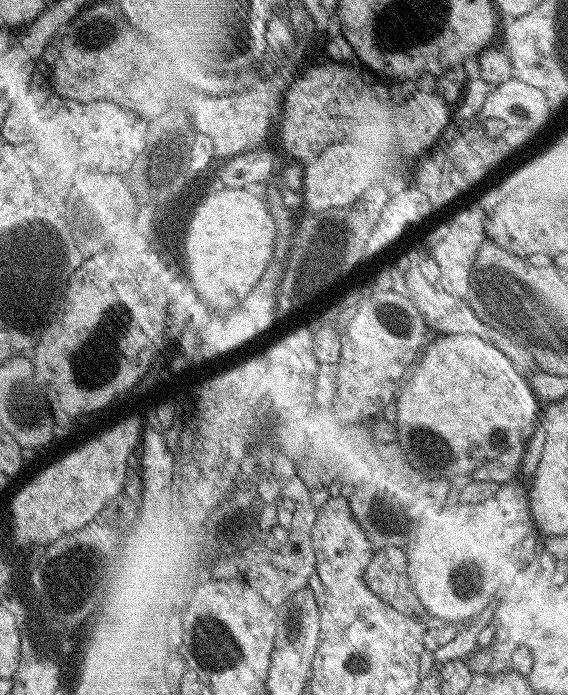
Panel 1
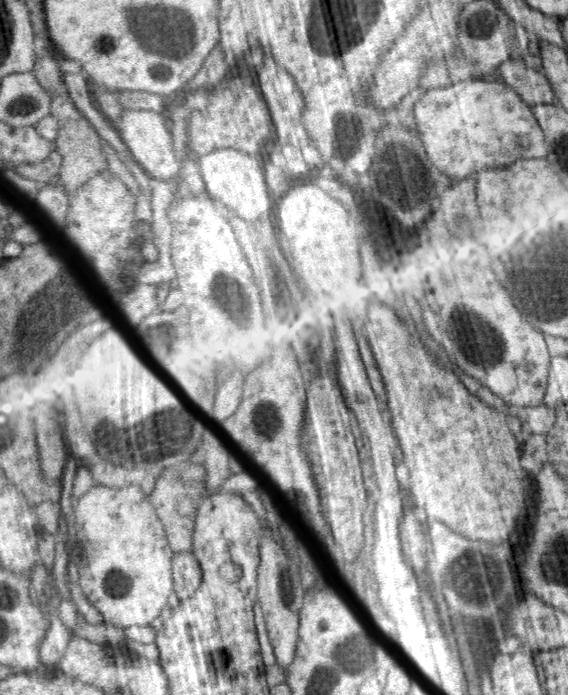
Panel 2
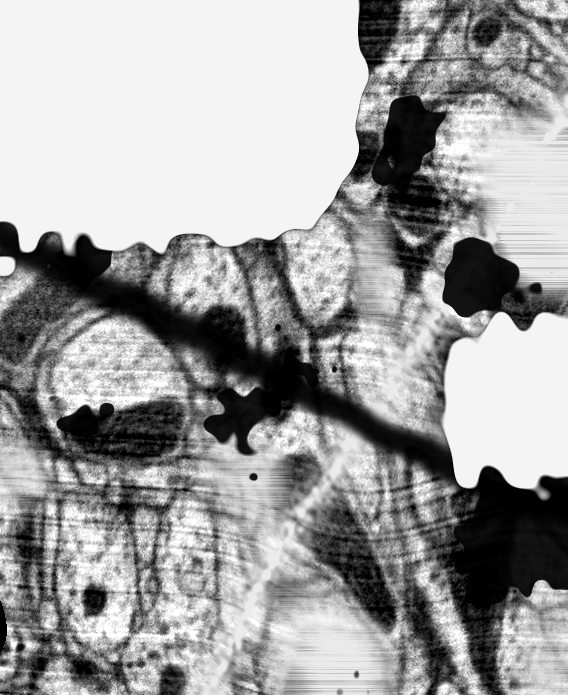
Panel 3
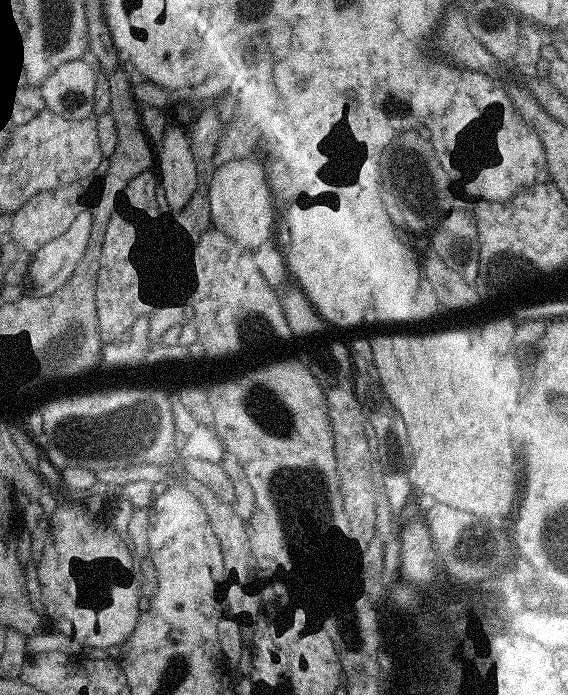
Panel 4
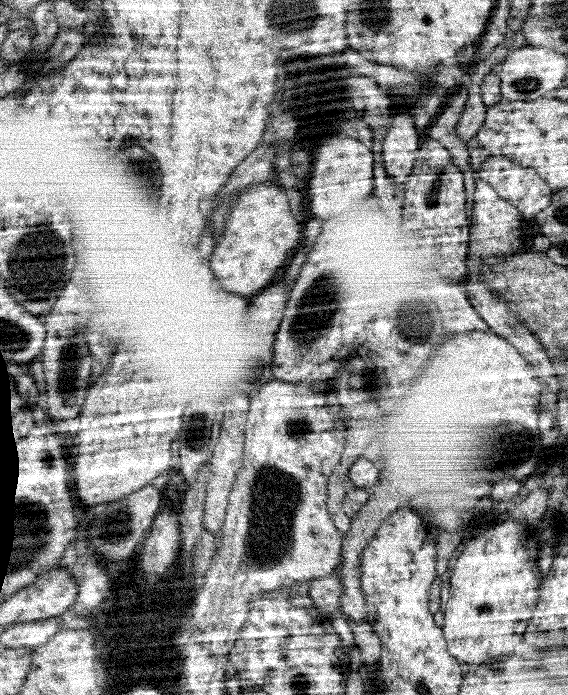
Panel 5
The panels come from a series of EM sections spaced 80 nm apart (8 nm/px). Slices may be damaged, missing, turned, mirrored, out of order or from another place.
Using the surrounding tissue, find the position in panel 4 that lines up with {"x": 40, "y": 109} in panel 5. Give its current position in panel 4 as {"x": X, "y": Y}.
{"x": 525, "y": 143}

